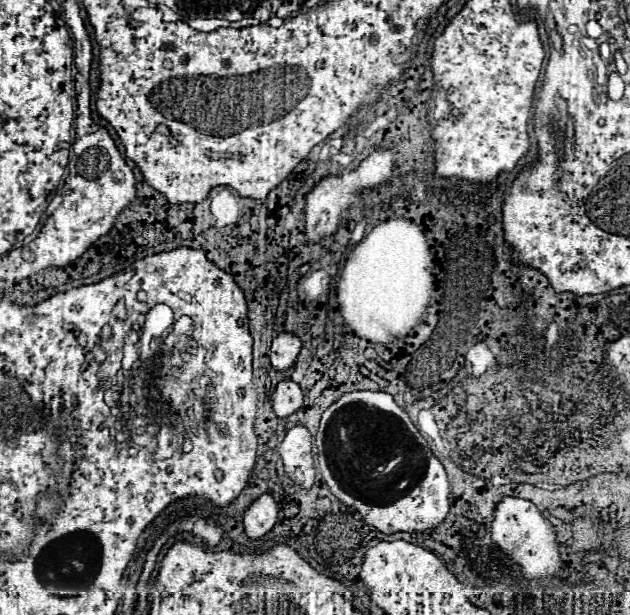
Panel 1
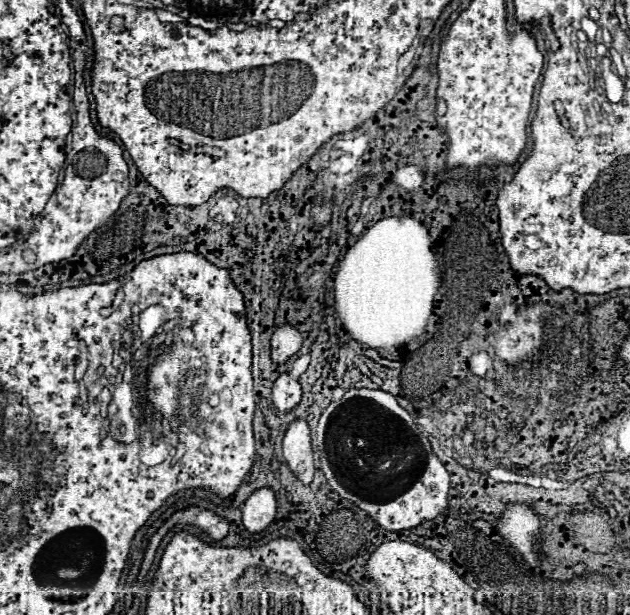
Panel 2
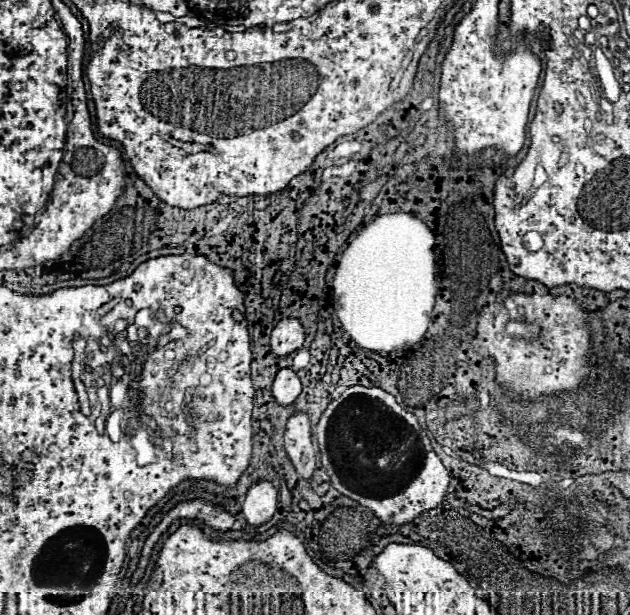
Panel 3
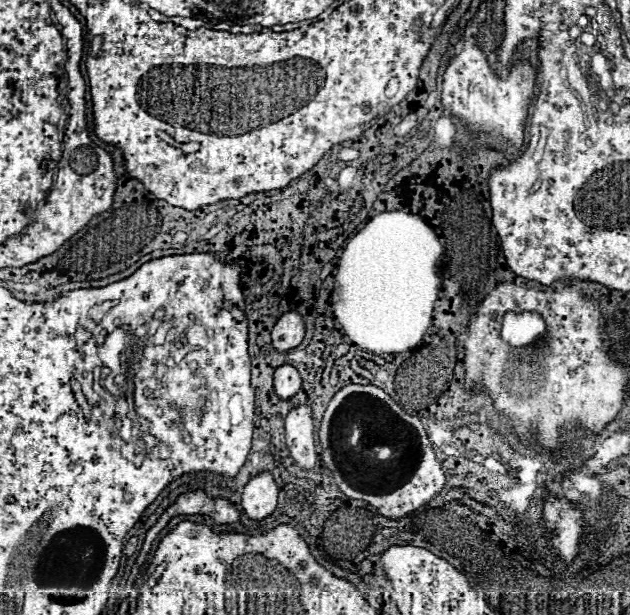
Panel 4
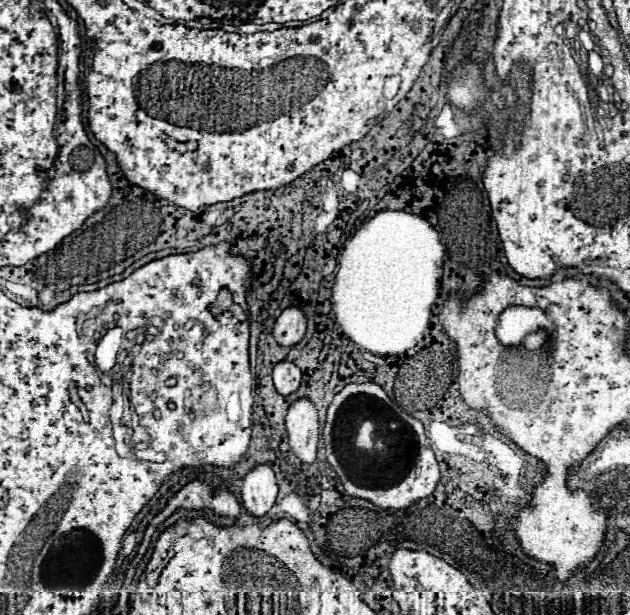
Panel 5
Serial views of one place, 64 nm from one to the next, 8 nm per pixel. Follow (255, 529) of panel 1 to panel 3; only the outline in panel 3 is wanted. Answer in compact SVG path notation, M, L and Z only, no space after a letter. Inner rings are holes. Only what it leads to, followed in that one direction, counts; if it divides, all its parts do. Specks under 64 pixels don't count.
M258 482L246 492L246 500L242 504L242 514L250 526L262 526L266 524L278 504L278 490L270 482Z

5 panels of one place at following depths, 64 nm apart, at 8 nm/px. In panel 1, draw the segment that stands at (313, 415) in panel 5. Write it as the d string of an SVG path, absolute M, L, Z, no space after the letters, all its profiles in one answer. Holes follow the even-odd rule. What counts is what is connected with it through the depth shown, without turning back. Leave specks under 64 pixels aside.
M294 426L286 432L280 444L280 458L284 462L286 476L300 488L308 490L314 484L314 460L310 432L304 426Z

